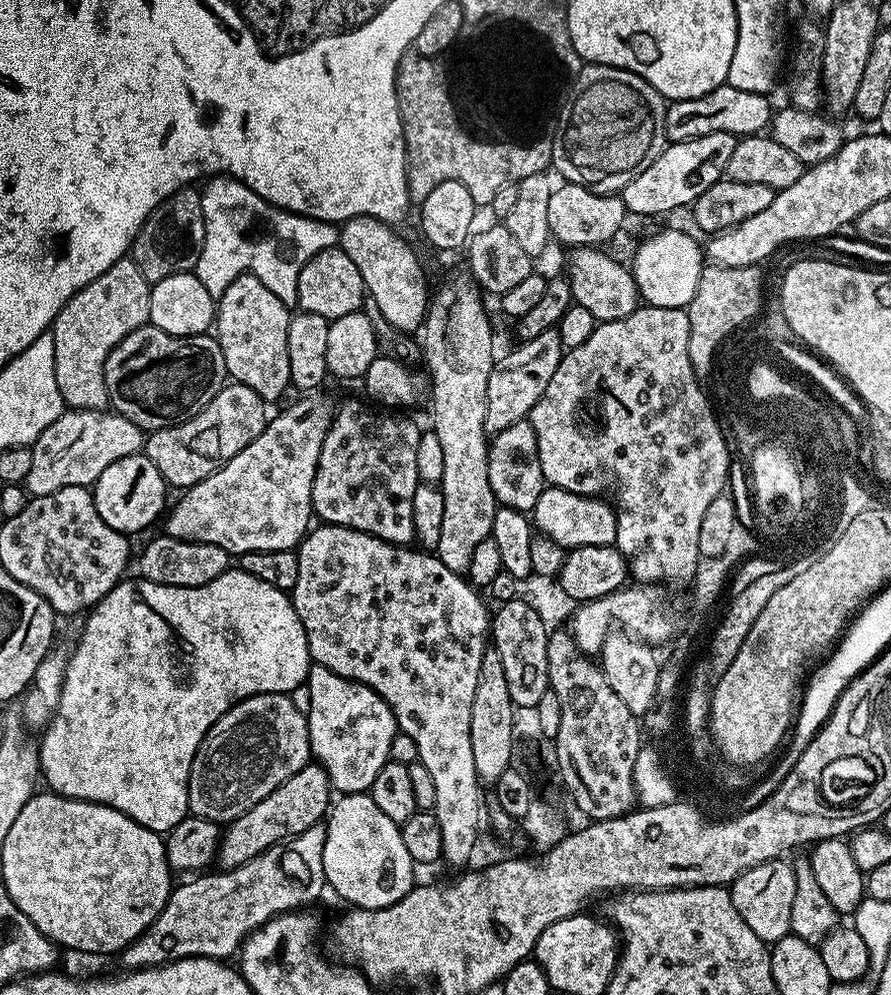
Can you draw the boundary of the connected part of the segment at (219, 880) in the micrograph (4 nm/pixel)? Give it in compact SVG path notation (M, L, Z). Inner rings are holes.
M323 823L310 826L310 830L302 830L302 834L291 836L281 844L270 846L262 854L255 856L240 868L216 870L213 876L196 874L185 884L177 883L168 895L166 906L162 906L162 914L154 918L145 932L133 944L127 944L119 953L118 960L128 970L137 968L155 968L158 964L168 964L171 960L181 960L191 956L210 956L228 958L228 955L239 953L244 939L258 926L262 926L270 918L280 916L284 912L307 909L326 888L323 874L323 846L326 844L327 830Z

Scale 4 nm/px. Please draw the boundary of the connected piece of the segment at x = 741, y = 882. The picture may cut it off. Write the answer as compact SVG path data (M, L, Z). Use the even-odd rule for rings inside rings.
M777 858L762 862L743 872L730 885L732 901L738 914L742 914L742 922L746 922L746 926L750 926L750 930L754 930L754 934L758 934L758 938L762 938L769 946L792 931L790 910L794 910L796 879L792 864L786 861L787 859Z

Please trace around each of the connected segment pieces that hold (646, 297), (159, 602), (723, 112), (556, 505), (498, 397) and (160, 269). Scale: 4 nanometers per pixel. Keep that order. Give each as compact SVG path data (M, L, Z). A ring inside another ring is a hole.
M668 228L665 232L656 232L649 240L644 241L630 263L630 271L640 291L640 299L645 305L666 306L667 308L687 309L689 302L698 290L698 282L702 270L706 266L706 256L699 244L688 232L679 232L676 228Z
M239 566L229 567L227 572L218 574L214 582L206 582L206 586L183 588L182 586L162 586L158 582L139 578L121 579L115 584L95 608L87 613L88 621L84 624L80 636L75 641L72 656L64 671L64 681L60 687L60 697L56 713L52 715L43 729L44 737L38 740L40 754L40 770L42 780L49 789L58 796L69 796L72 800L88 800L92 804L109 804L114 810L126 814L134 822L146 826L161 834L172 831L178 822L189 815L188 811L188 779L190 766L194 762L194 754L202 742L202 738L232 707L248 696L282 692L295 693L295 688L305 683L308 669L312 664L312 655L308 652L306 630L294 610L289 593L269 586L266 582L258 582L254 574L246 574Z
M726 82L721 88L710 90L710 94L702 94L702 98L673 100L666 110L666 138L677 144L683 140L719 132L737 138L763 133L771 125L774 115L774 108L768 105L768 99L765 93L738 90Z
M545 487L530 513L537 533L549 536L566 550L582 546L615 545L618 535L618 512L607 499L600 496L583 496L570 490Z
M555 327L539 334L524 343L517 343L513 352L497 359L490 370L490 382L486 386L486 426L484 431L495 434L506 430L506 426L514 426L519 420L532 413L532 407L546 394L546 386L550 386L550 378L554 378L554 370L558 370L560 360L564 357L565 348L560 344L560 335Z
M196 186L179 188L170 198L166 198L150 214L150 218L142 226L142 230L136 235L136 241L130 249L130 259L142 270L142 278L146 278L149 285L159 282L162 278L170 278L170 274L182 274L195 269L198 258L202 254L204 245L204 219L202 218L202 206L200 205L201 189Z

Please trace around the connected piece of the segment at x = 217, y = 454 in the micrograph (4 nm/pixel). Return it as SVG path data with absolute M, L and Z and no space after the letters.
M235 382L225 383L224 388L218 390L218 394L214 394L212 401L198 414L194 414L194 418L190 418L184 424L149 431L142 449L143 455L148 456L150 462L154 462L154 466L158 466L158 474L162 474L162 478L169 486L173 489L187 490L202 482L202 478L217 472L226 461L234 458L234 454L250 446L250 442L254 442L254 438L258 438L258 434L264 432L264 427L268 425L270 419L270 412L264 408L267 408L266 401L258 394L254 394L250 386L242 386Z

